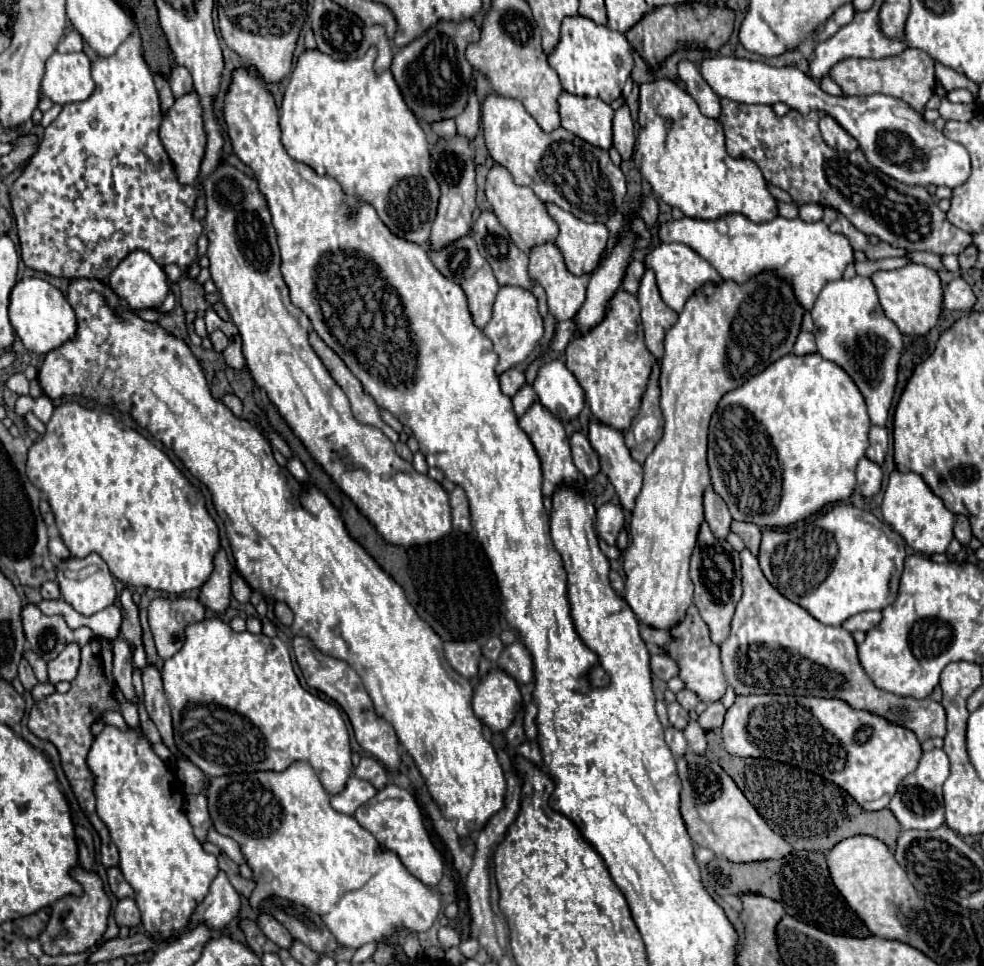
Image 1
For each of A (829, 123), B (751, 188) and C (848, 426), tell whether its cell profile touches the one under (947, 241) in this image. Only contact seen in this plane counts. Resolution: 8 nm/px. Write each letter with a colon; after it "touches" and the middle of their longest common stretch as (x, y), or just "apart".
A: touches (828, 144)
B: touches (739, 157)
C: apart

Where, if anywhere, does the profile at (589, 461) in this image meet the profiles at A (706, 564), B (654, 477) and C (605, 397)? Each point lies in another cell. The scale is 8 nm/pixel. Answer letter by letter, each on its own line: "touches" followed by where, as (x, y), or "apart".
A: apart
B: apart
C: apart

